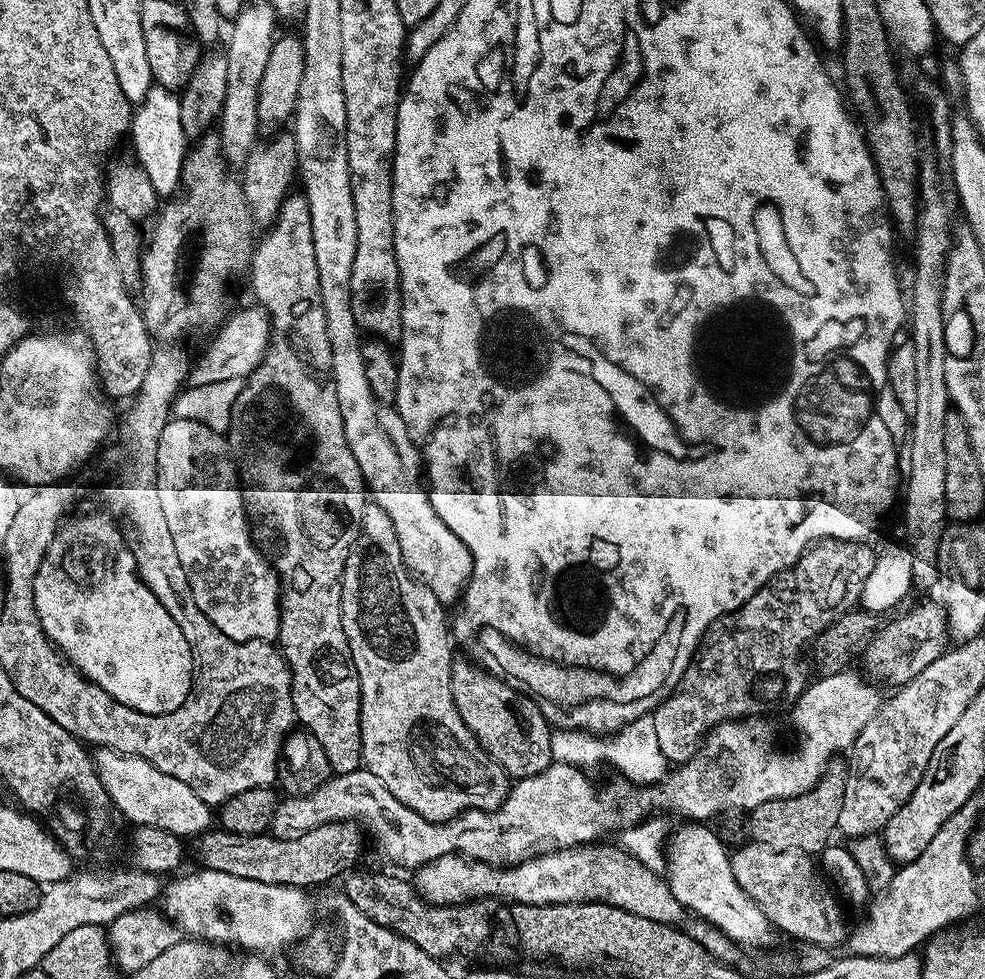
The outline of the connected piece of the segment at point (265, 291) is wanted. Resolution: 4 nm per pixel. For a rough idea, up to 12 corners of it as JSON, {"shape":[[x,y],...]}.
{"shape":[[302,194],[250,257],[226,429],[297,721],[362,764],[340,579],[366,503]]}

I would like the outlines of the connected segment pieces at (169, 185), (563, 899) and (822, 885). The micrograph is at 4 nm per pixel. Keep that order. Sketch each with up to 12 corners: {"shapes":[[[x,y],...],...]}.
{"shapes":[[[154,84],[130,141],[157,197],[180,187],[188,153],[179,97]],[[579,846],[512,867],[455,854],[415,869],[426,904],[613,904],[686,916],[631,852]],[[751,842],[734,882],[796,942],[850,935],[817,861]]]}

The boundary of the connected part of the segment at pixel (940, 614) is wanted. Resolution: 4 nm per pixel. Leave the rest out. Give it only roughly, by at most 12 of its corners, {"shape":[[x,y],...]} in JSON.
{"shape":[[935,599],[885,623],[863,671],[881,685],[918,678],[949,647]]}

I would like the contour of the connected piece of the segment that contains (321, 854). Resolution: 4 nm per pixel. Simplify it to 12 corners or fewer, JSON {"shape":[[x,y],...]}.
{"shape":[[361,829],[207,830],[197,865],[308,890],[357,867]]}

